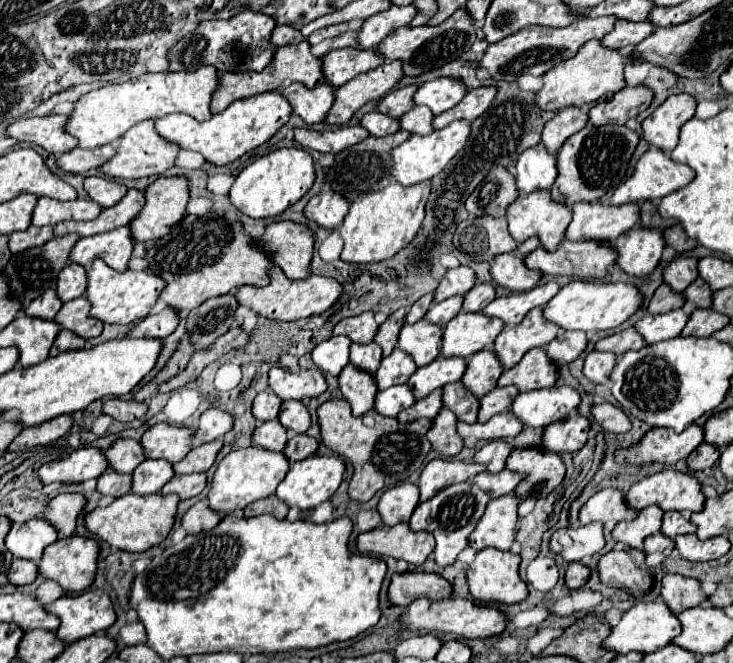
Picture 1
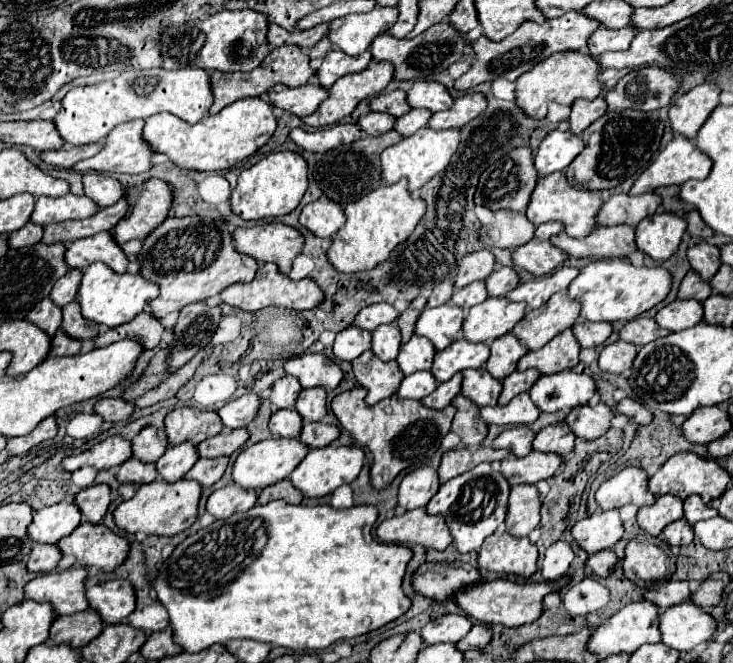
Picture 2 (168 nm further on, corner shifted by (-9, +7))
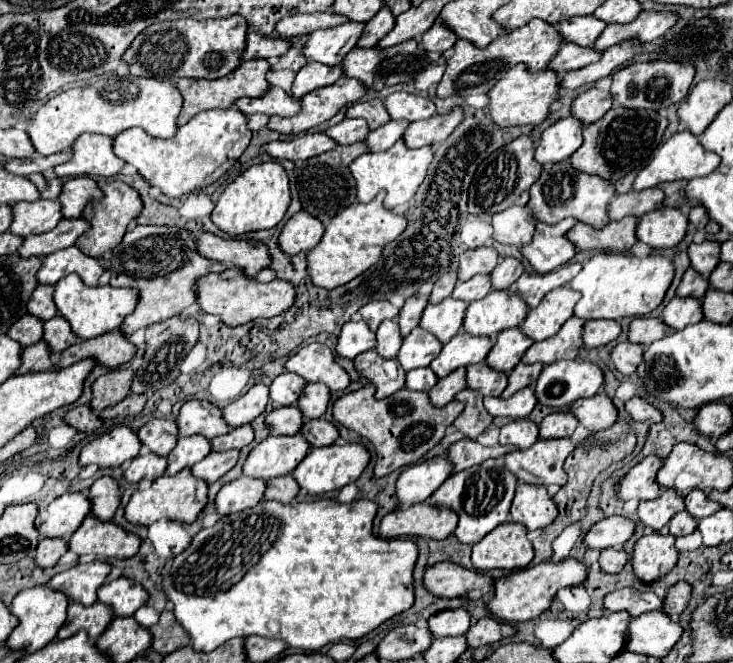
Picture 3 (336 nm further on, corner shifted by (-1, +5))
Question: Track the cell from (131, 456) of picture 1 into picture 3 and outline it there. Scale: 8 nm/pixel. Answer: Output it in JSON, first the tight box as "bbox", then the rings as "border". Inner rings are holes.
{"bbox":[140,419,178,455],"border":[[[150,419],[140,431],[140,441],[156,455],[168,455],[178,441],[178,427],[172,419]]]}

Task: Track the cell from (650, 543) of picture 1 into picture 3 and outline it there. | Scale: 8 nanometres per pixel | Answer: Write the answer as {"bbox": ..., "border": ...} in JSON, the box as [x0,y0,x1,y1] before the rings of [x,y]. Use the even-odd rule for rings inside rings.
{"bbox":[670,511,696,537],"border":[[[680,511],[680,513],[676,513],[674,517],[672,517],[672,521],[670,521],[670,533],[674,535],[674,537],[680,537],[680,535],[690,535],[690,533],[694,533],[696,531],[696,519],[692,517],[692,515],[688,515],[688,511]]]}

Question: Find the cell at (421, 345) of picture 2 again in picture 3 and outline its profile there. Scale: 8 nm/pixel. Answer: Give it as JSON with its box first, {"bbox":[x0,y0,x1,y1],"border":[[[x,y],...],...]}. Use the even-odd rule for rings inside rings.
{"bbox":[398,327,442,371],"border":[[[416,327],[402,343],[402,349],[398,353],[398,361],[404,367],[404,371],[412,371],[418,367],[430,365],[434,357],[438,357],[442,349],[442,343],[428,333],[422,327]]]}

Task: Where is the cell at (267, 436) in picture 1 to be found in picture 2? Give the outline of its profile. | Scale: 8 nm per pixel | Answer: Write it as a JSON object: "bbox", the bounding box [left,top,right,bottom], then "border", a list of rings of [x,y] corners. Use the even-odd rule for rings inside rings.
{"bbox":[270,409,302,439],"border":[[[284,409],[276,411],[270,417],[270,431],[274,437],[284,437],[284,439],[296,439],[302,431],[302,417],[298,415],[296,409]]]}

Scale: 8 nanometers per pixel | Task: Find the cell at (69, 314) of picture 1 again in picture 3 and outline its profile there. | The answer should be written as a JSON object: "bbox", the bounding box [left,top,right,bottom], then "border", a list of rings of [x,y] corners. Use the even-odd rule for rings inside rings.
{"bbox":[42,315,78,355],"border":[[[60,315],[52,317],[50,321],[44,323],[44,335],[42,339],[46,341],[46,345],[50,347],[50,351],[56,355],[56,353],[62,353],[64,349],[68,349],[74,341],[78,341],[74,337],[74,333],[70,331],[70,325],[66,323],[66,319],[62,319]]]}

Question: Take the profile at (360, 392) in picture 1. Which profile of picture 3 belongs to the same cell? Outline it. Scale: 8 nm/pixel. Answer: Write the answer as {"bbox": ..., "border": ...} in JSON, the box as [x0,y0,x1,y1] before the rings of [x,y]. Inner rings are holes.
{"bbox":[354,349,406,399],"border":[[[374,349],[360,353],[354,359],[354,365],[360,375],[376,385],[376,399],[386,399],[406,383],[406,371],[402,365],[396,359],[382,359]]]}

